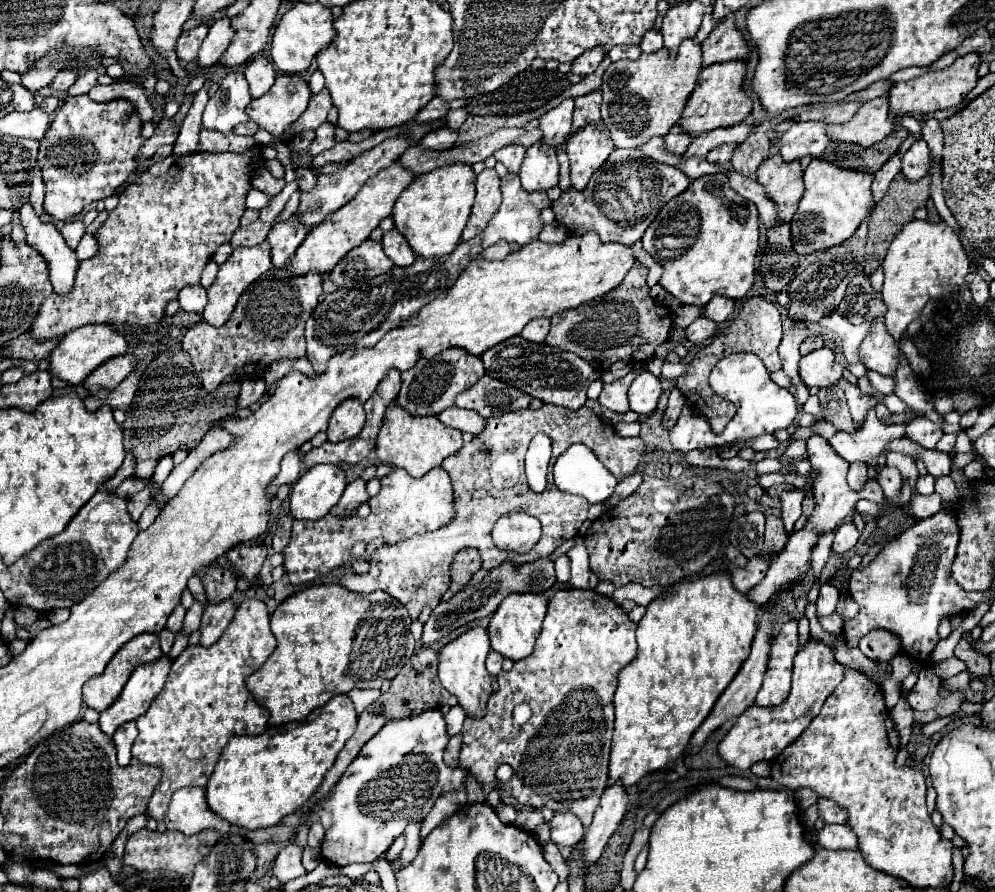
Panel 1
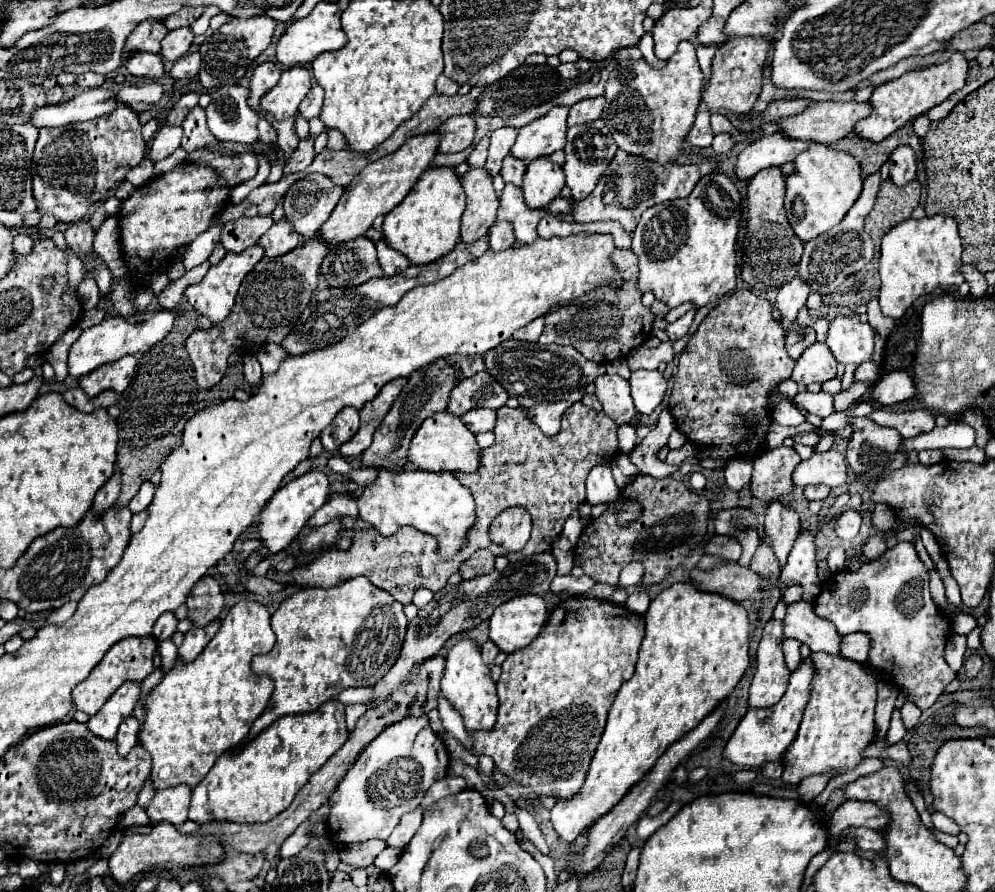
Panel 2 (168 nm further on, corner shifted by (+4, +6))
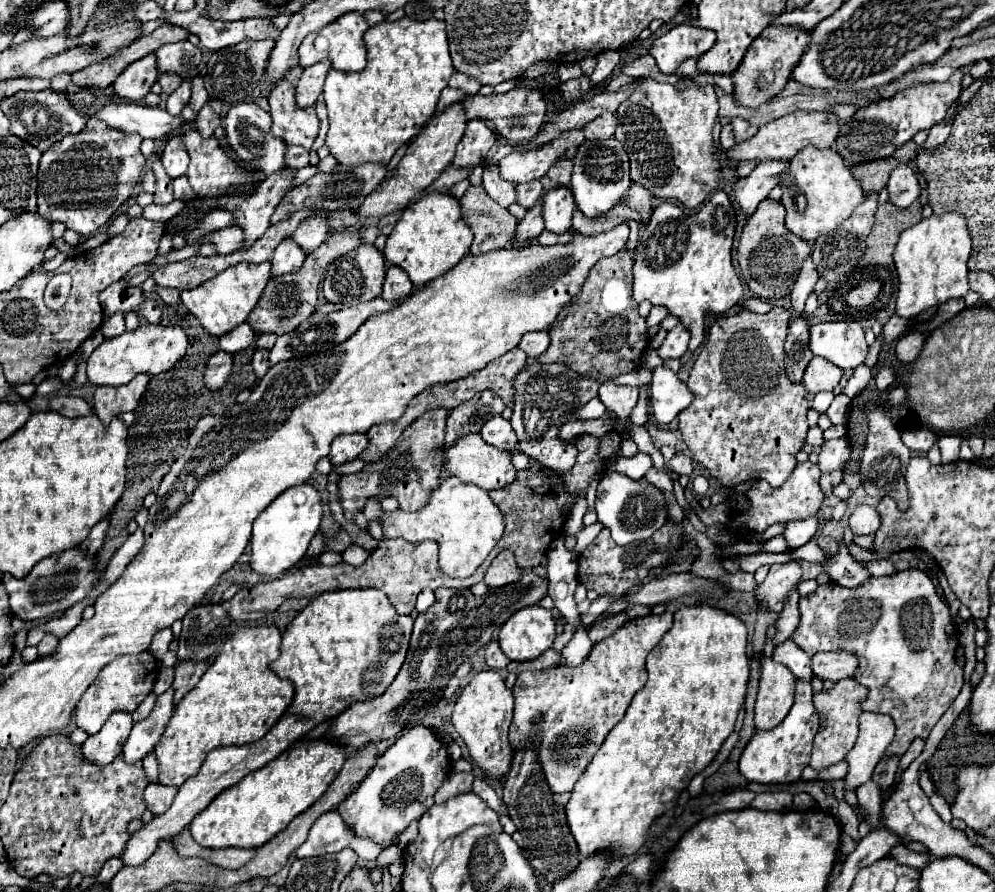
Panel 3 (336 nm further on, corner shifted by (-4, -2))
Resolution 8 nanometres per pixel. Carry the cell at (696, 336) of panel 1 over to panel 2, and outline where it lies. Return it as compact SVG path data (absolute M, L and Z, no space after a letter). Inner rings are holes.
M695 308L693 310L689 310L685 316L681 316L677 322L673 322L673 324L669 324L667 326L667 336L669 336L669 340L673 342L673 340L681 340L681 338L685 338L687 336L687 332L689 332L689 328L691 328L691 324L693 324L693 318L695 318Z

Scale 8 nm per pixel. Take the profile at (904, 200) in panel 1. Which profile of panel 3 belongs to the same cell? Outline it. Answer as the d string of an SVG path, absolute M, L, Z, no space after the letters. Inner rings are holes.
M891 202L877 208L873 230L867 238L867 250L858 267L882 266L895 268L893 254L899 234L921 222L921 204L913 202L909 208L897 208Z

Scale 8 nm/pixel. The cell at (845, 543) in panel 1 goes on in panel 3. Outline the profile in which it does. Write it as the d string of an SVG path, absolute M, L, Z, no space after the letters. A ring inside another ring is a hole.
M857 506L849 518L853 534L875 534L881 526L881 516L873 506Z

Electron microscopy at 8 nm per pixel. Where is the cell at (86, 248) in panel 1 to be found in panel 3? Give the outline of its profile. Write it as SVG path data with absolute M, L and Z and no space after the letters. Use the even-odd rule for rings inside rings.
M117 312L117 314L109 316L109 318L107 318L107 322L103 324L101 332L103 332L103 336L105 336L105 338L115 338L117 334L125 332L125 316L123 316L121 312Z

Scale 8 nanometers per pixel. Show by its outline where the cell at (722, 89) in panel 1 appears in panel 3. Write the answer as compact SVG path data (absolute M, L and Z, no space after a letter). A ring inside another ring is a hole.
M767 26L749 46L737 72L731 76L737 88L735 100L747 108L759 108L761 104L775 98L791 78L793 66L801 60L801 52L809 44L811 30L801 30L799 26ZM763 80L763 84L759 84Z

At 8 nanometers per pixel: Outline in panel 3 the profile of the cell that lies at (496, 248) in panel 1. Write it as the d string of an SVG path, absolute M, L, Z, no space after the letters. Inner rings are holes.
M539 200L527 214L525 218L519 222L517 226L517 234L515 234L515 240L513 240L513 246L525 246L529 242L533 242L543 230L543 218L541 218L541 206L543 202Z

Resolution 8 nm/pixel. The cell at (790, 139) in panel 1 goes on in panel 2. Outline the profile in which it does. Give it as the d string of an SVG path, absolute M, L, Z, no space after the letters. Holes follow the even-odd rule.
M781 130L763 136L755 142L751 142L737 158L735 172L741 180L753 178L759 170L769 168L769 166L783 166L785 162L791 162L801 154L803 150L809 148L811 142L805 140L795 140L795 138L785 138Z

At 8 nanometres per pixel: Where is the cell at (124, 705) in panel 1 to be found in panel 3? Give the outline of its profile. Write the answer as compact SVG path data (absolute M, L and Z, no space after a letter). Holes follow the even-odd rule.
M113 712L107 718L105 726L81 744L83 758L97 766L111 764L121 754L121 748L131 728L133 728L133 720L129 712Z

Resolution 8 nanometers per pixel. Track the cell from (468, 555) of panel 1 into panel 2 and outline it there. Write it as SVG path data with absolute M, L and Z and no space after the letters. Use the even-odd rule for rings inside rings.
M477 550L467 562L461 564L459 568L459 574L469 580L469 578L475 578L479 574L487 574L487 572L493 572L493 560L495 556L489 552L489 550Z

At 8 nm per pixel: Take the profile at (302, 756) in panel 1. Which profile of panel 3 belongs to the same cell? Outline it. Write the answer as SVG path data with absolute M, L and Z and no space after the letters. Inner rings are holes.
M327 740L297 742L267 766L247 774L239 784L225 790L189 826L191 836L205 848L259 848L283 832L289 822L307 810L339 774L345 750Z

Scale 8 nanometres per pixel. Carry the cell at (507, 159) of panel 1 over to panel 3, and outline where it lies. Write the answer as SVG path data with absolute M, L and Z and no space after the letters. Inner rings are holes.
M541 180L535 182L527 182L527 184L519 184L517 186L517 204L523 206L525 210L529 210L543 194L543 186Z

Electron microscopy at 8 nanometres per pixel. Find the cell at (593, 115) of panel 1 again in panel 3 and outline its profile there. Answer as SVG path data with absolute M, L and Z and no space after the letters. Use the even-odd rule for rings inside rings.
M603 114L599 116L597 120L589 122L583 132L585 132L585 138L587 140L605 140L605 138L611 138L615 134L615 126L617 126L617 120L613 114Z

